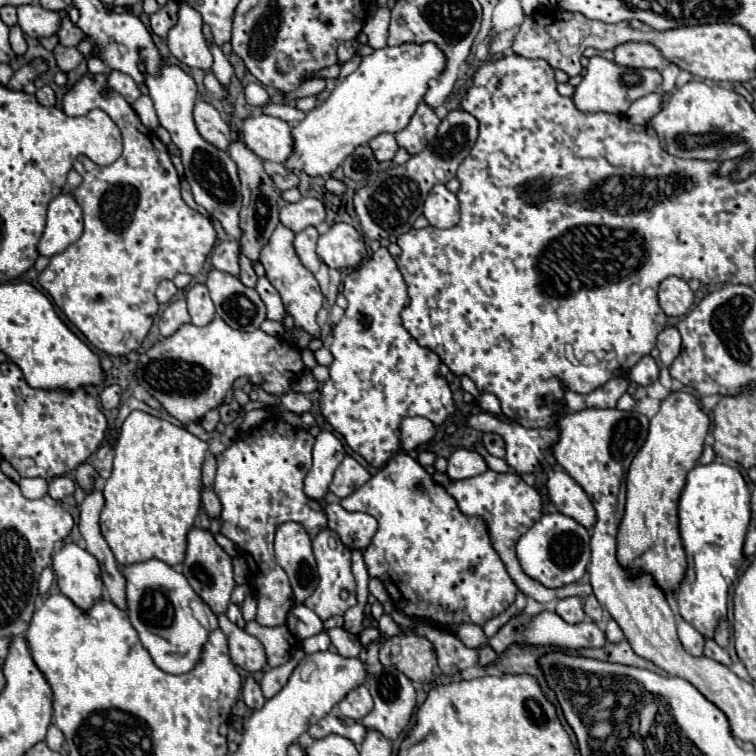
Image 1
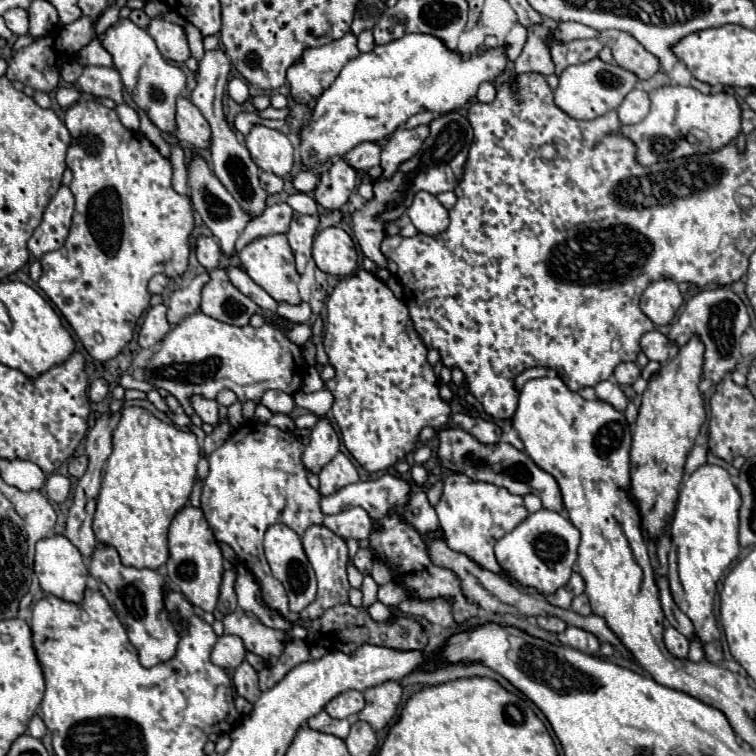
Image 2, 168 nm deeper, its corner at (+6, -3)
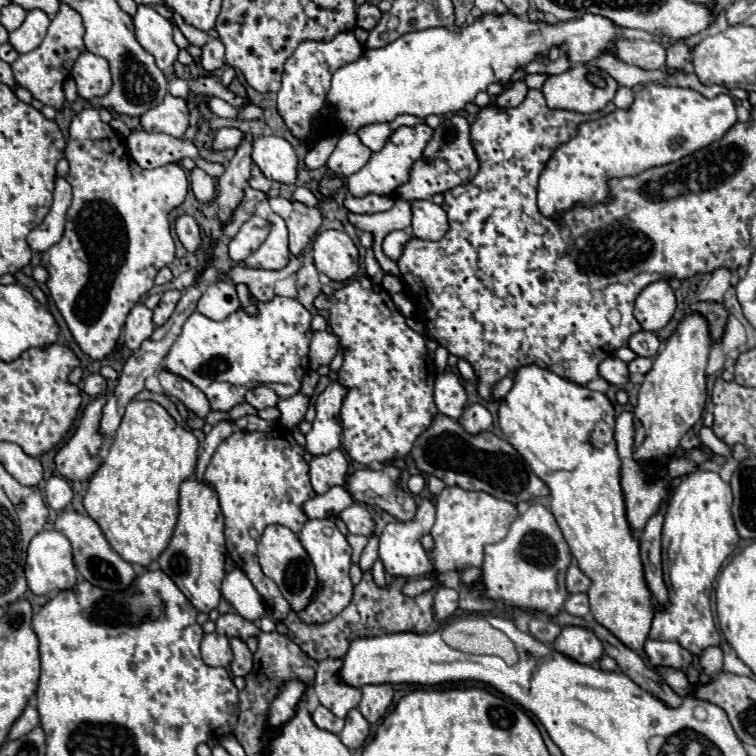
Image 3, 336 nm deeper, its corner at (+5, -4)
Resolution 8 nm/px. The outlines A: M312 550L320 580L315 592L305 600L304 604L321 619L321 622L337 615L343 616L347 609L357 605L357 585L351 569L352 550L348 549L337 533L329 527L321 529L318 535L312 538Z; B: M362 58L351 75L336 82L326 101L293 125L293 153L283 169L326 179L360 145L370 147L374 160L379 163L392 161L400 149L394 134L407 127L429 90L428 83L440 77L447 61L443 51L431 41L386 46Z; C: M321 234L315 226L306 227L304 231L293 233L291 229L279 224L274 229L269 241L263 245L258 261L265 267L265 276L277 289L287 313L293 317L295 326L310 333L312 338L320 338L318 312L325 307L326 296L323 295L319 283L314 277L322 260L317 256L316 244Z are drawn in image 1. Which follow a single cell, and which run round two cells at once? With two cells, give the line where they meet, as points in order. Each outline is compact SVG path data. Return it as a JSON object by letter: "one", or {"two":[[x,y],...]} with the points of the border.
{"A":"one","B":{"two":[[393,134],[391,132],[381,132],[366,144]]},"C":{"two":[[295,233],[293,237],[294,251],[298,259],[313,272]]}}

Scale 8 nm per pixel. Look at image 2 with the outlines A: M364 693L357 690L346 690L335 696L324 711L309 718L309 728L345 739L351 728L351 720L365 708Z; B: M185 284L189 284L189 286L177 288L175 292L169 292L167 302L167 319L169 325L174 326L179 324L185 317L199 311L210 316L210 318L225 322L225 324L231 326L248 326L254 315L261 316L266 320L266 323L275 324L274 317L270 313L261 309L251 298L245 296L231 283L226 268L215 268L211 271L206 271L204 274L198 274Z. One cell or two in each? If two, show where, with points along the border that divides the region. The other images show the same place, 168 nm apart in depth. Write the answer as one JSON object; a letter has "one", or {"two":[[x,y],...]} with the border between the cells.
{"A":{"two":[[324,711],[336,718],[347,718],[350,720]]},"B":{"two":[[208,271],[208,279],[202,285],[199,298],[200,310]]}}

